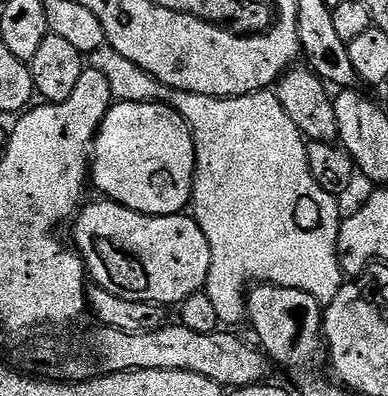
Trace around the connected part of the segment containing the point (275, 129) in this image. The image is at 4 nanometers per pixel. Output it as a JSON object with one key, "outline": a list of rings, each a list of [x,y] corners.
{"outline":[[[106,44],[88,53],[88,67],[97,69],[105,78],[108,85],[111,86],[111,92],[116,101],[120,102],[158,102],[168,104],[176,109],[184,117],[191,128],[194,138],[194,146],[196,150],[195,174],[193,180],[193,195],[191,201],[191,215],[197,224],[202,228],[203,234],[206,235],[207,243],[211,248],[211,266],[210,274],[206,278],[205,287],[203,289],[205,295],[211,299],[211,306],[215,309],[222,322],[222,325],[233,326],[229,324],[237,324],[241,320],[244,321],[247,312],[247,289],[254,282],[257,284],[274,284],[275,286],[283,286],[284,288],[298,288],[307,294],[311,294],[317,300],[320,300],[322,305],[328,306],[335,298],[335,294],[339,294],[343,283],[343,266],[337,257],[337,239],[341,233],[341,222],[343,212],[339,210],[338,197],[327,194],[327,190],[323,190],[323,186],[319,186],[319,182],[315,182],[315,178],[311,174],[310,166],[307,163],[307,158],[301,157],[301,151],[305,149],[306,139],[295,126],[295,122],[291,122],[291,118],[287,118],[287,110],[283,110],[283,106],[279,102],[279,98],[272,91],[252,92],[243,96],[209,96],[195,94],[189,91],[179,91],[177,88],[167,87],[166,84],[159,83],[153,76],[139,66],[135,66],[133,62],[123,58],[114,48]]]}

